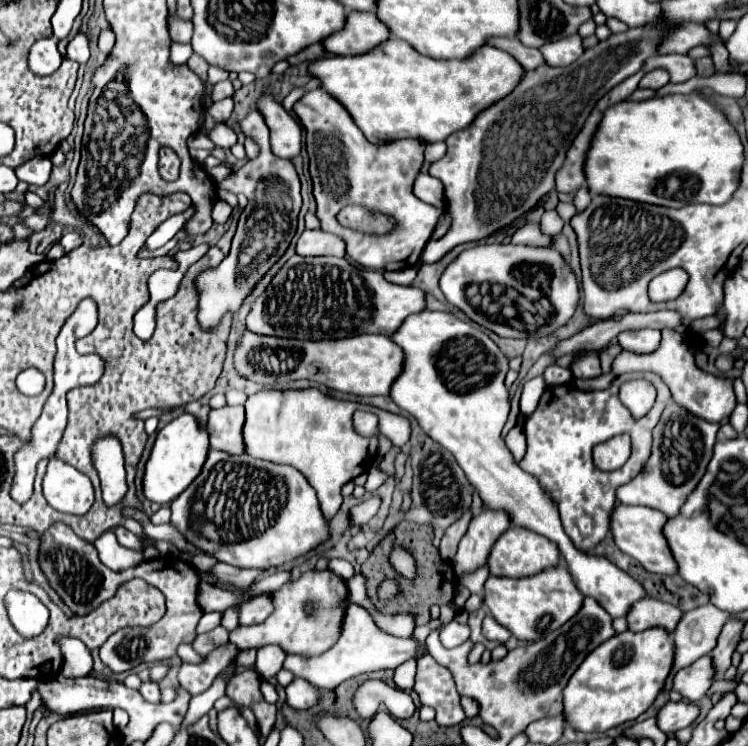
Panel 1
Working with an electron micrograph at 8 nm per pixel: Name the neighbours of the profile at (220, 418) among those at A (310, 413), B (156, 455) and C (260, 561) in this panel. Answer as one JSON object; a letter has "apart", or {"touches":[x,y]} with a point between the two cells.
{"A":{"touches":[242,428]},"B":{"touches":[207,437]},"C":{"touches":[226,451]}}

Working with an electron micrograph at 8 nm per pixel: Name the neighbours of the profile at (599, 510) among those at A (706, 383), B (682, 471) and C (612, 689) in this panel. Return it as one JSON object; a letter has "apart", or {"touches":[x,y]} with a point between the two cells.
{"A":{"touches":[652,372]},"B":{"touches":[649,454]},"C":"apart"}

